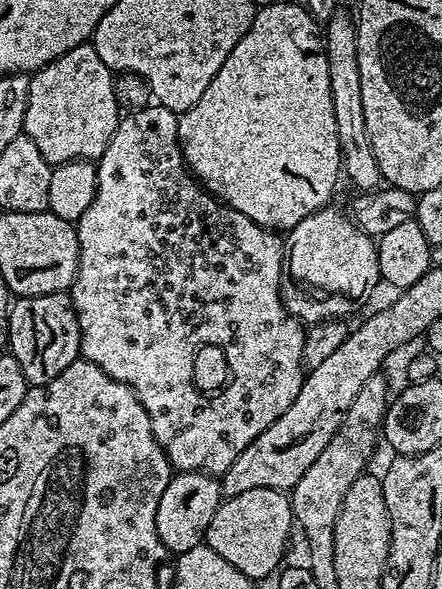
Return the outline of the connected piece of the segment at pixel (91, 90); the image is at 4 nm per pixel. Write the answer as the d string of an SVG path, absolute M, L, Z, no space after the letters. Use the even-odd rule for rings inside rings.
M90 42L68 50L68 54L30 76L28 110L22 131L36 142L49 164L57 166L73 160L96 162L108 150L120 119L115 79L115 73L100 62L100 54L96 54Z

